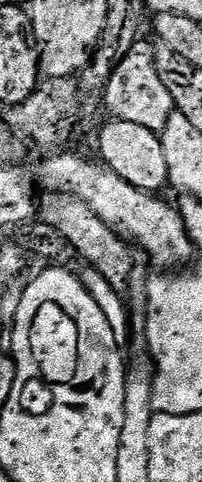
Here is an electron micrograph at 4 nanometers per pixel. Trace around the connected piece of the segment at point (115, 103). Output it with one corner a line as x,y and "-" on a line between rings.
139,42
124,54
124,58
112,70
112,78
106,87
104,105
113,119
133,122
136,126
144,126
148,130
161,133
170,115
175,112
174,99
168,94
168,86
160,82
160,74
156,70
154,61
156,52
145,42

